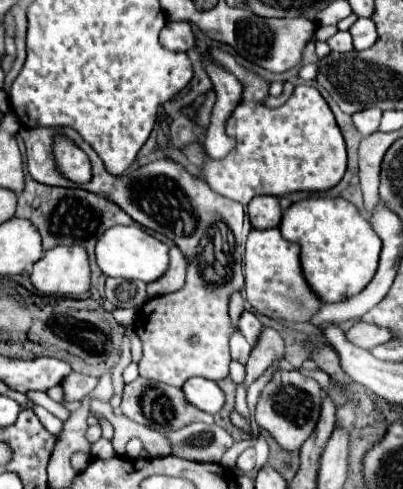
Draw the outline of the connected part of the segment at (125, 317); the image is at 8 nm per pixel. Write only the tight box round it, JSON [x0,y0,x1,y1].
[111,309,137,325]

